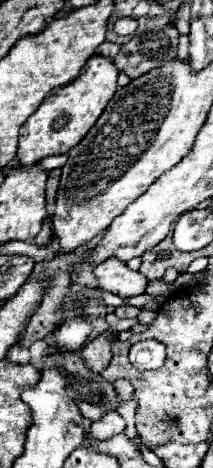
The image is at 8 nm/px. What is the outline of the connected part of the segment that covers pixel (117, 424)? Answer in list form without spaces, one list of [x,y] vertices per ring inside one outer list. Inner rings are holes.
[[[117,412],[105,414],[101,420],[93,422],[91,428],[89,428],[91,436],[97,438],[97,440],[109,440],[115,434],[121,434],[123,430],[125,430],[125,420]]]

